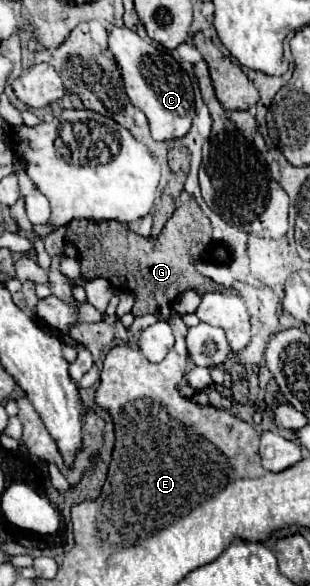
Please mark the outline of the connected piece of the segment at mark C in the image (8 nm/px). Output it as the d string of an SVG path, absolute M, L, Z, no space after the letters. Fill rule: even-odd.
M116 25L108 31L108 49L116 59L128 99L148 119L152 139L168 141L184 137L194 117L194 89L188 73L170 55L170 51L158 47L152 41L142 39L136 31L128 27L116 27Z

